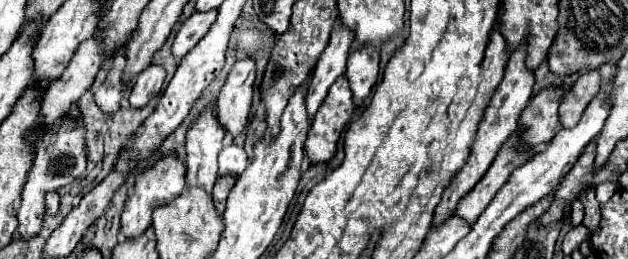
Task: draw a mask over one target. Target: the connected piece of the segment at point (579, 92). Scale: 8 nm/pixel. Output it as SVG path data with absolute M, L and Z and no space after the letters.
M591 70L587 74L581 74L575 80L575 84L571 86L571 90L567 92L565 100L559 106L559 116L561 116L563 128L577 126L579 118L583 116L589 100L597 94L599 86L601 86L601 74L599 74L599 70Z

